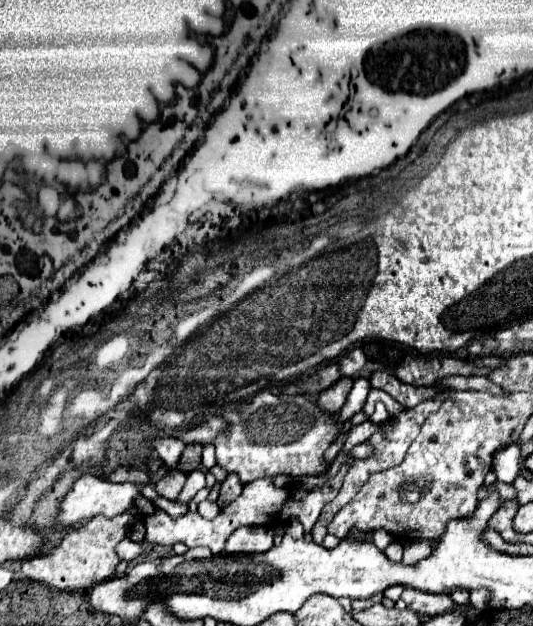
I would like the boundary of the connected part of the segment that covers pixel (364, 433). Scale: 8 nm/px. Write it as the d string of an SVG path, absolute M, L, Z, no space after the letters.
M369 420L356 426L352 426L349 430L347 441L343 445L343 451L349 451L352 447L363 443L370 435L373 435L383 424L375 425Z

